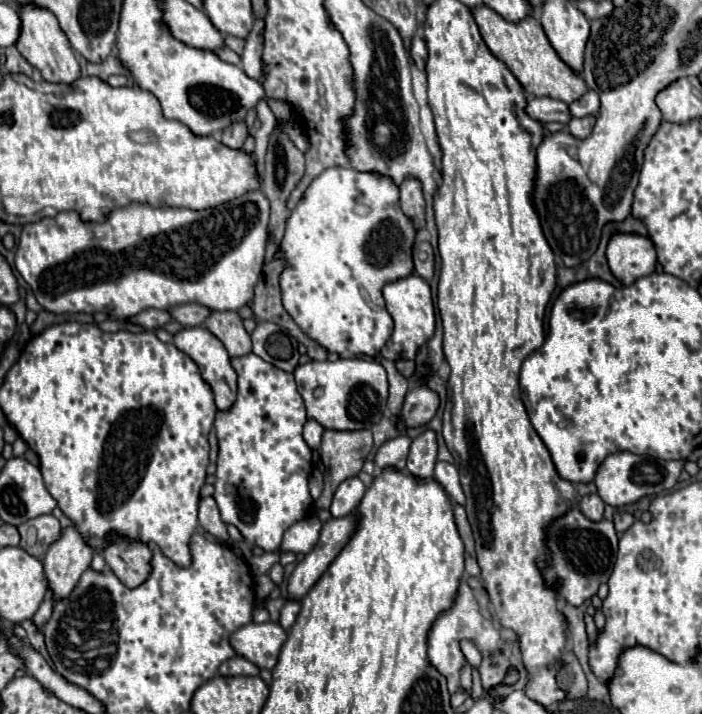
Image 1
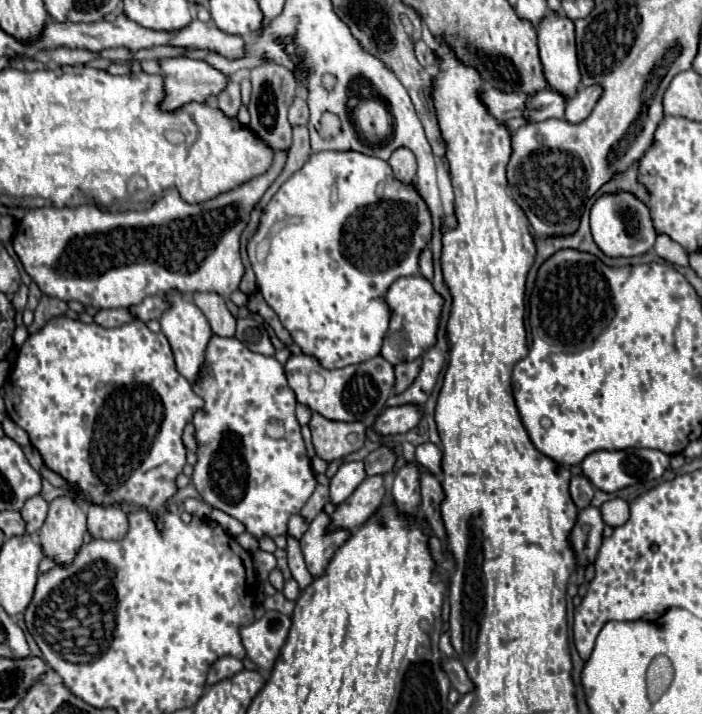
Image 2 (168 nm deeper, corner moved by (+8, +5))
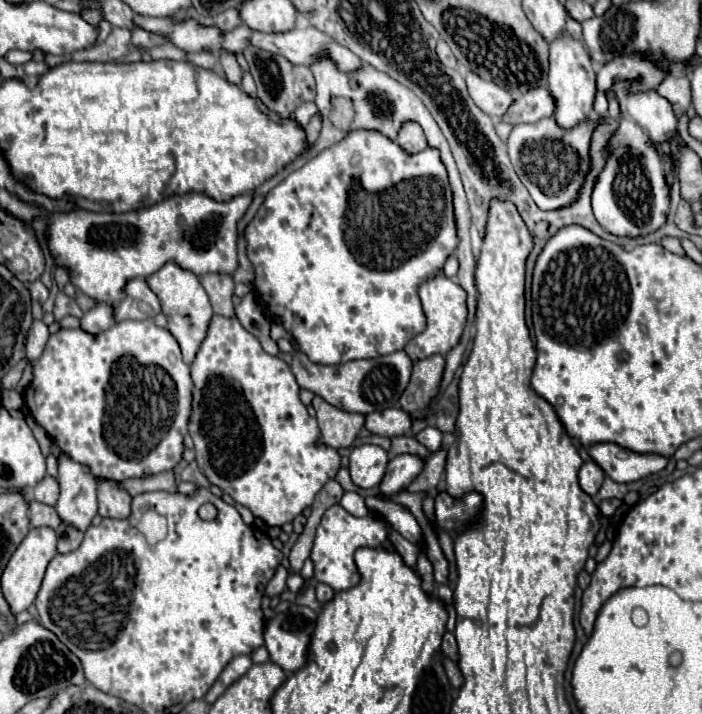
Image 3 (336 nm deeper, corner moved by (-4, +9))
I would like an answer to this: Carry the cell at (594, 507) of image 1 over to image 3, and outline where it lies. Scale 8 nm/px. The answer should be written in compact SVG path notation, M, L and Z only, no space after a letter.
M588 461L580 467L580 473L578 473L578 479L580 479L580 487L588 493L588 495L596 495L596 491L600 489L602 481L604 481L604 471L594 463L594 461Z

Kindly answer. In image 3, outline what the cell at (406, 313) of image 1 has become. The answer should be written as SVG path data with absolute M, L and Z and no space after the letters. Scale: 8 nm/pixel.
M436 275L434 279L422 283L418 293L420 293L422 307L424 307L424 313L428 319L428 327L404 347L404 351L410 355L412 361L418 361L418 359L424 359L424 357L430 357L436 353L446 355L452 347L458 345L464 325L466 325L466 317L468 317L464 289L460 289L460 285L454 283L452 279L448 279L446 275Z

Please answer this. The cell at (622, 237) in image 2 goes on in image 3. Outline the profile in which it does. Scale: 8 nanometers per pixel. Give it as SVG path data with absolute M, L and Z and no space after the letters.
M626 79L612 83L612 93L616 95L616 99L620 103L620 125L612 133L612 137L606 145L606 153L608 153L606 165L604 165L602 173L596 177L596 183L592 189L592 211L594 211L596 221L608 233L614 233L620 237L648 235L666 223L668 209L670 209L670 187L672 187L674 167L676 167L676 161L670 155L660 155L652 147L654 139L658 145L662 145L662 143L674 139L678 133L678 117L676 117L672 105L668 99L660 97L660 93L656 93L656 89L632 91L634 83L636 81L626 81Z

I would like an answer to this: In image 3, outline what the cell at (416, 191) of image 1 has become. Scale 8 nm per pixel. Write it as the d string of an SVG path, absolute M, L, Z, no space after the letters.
M408 121L400 127L400 133L396 137L396 143L406 149L408 153L418 153L422 149L428 147L426 143L426 137L424 137L424 131L420 125L416 125L414 121Z

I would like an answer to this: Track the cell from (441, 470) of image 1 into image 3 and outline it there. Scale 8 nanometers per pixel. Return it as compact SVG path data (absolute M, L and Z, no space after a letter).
M428 425L428 427L424 427L424 429L416 435L416 439L418 439L428 451L438 451L438 449L442 447L442 439L444 439L444 435L442 435L440 429Z

